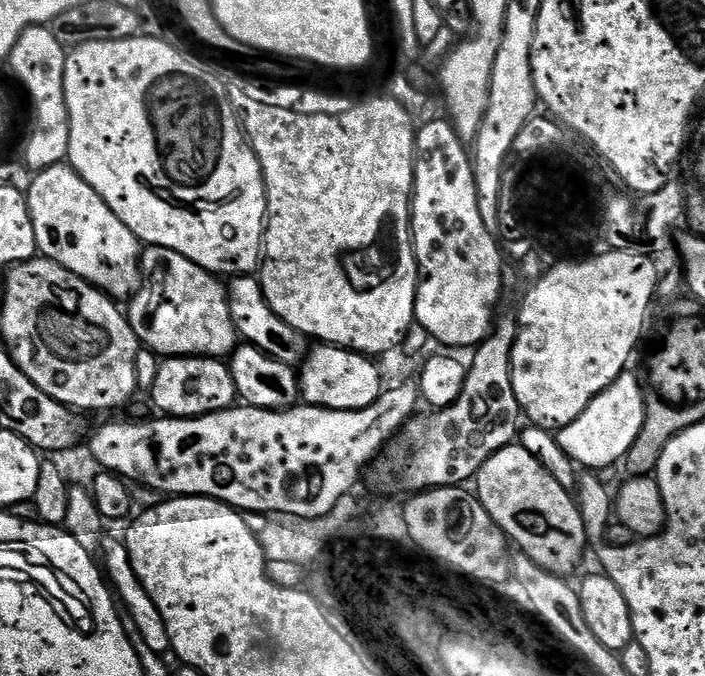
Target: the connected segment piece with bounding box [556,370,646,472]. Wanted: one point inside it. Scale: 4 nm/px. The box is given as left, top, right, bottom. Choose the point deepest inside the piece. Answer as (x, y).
(602, 435)

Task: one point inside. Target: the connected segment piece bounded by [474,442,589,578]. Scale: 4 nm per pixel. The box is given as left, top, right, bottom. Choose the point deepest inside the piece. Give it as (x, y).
(543, 518)

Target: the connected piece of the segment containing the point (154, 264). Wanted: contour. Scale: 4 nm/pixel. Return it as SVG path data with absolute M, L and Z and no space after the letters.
M151 246L143 249L140 270L140 288L131 297L126 315L143 347L161 358L231 357L238 337L228 305L228 289L213 273L174 250Z

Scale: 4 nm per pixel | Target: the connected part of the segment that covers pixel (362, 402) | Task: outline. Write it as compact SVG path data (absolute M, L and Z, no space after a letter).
M317 343L299 365L300 391L305 405L316 410L358 411L370 406L385 391L379 366L371 356L337 348L335 344Z

